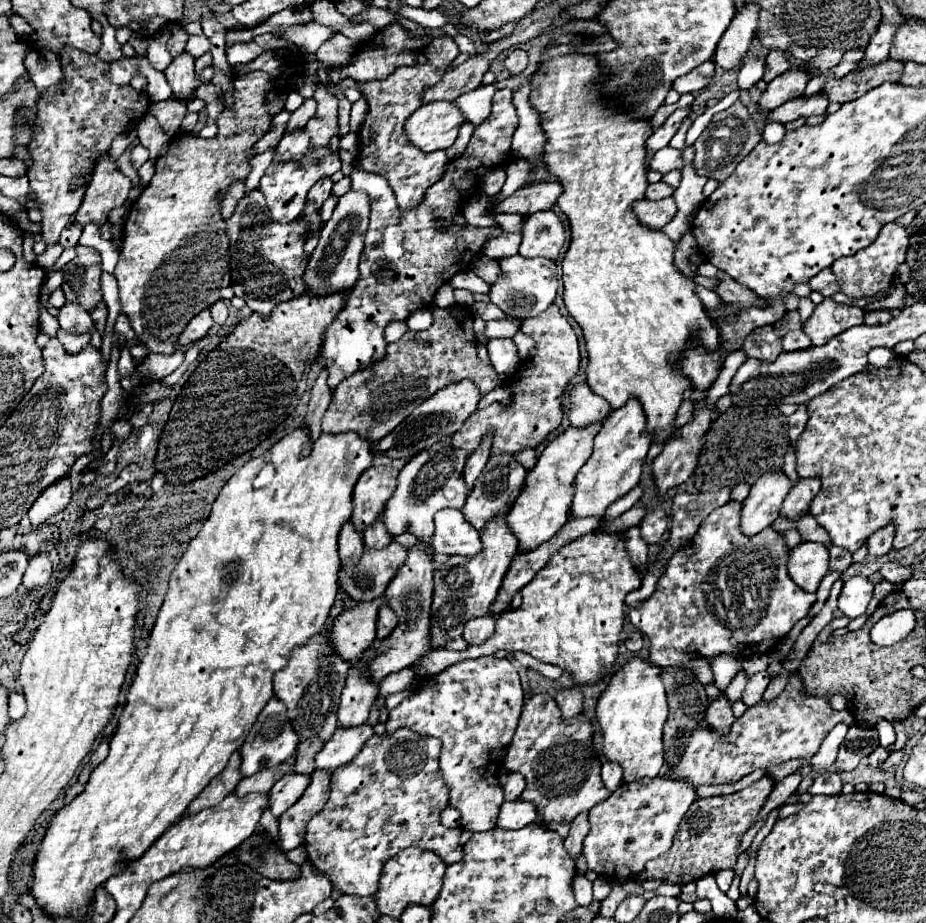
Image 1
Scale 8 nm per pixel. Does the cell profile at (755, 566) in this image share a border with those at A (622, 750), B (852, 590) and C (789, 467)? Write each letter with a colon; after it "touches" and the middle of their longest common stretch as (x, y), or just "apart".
A: touches (652, 663)
B: apart
C: apart

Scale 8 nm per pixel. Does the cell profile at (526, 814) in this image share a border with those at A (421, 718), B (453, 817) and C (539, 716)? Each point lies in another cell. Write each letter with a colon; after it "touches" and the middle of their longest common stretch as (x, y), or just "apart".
A: touches (498, 812)
B: apart
C: touches (533, 805)

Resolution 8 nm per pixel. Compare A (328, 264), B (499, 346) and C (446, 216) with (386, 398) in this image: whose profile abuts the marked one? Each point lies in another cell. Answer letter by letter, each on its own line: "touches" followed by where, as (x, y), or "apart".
A: apart
B: touches (494, 369)
C: touches (363, 367)

